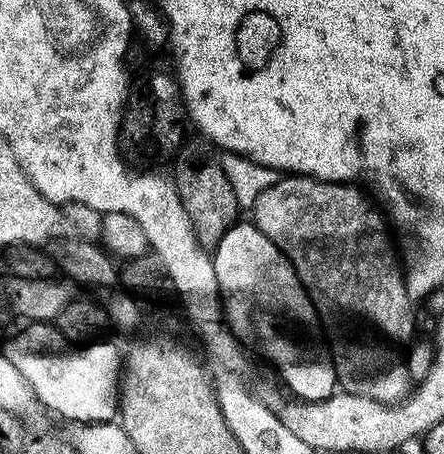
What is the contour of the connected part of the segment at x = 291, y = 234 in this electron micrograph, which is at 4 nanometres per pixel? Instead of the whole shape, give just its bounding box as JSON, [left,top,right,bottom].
[251,174,414,404]

